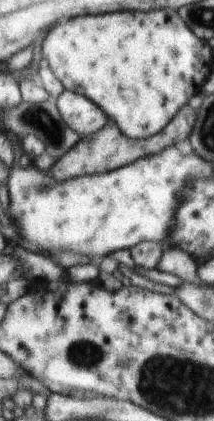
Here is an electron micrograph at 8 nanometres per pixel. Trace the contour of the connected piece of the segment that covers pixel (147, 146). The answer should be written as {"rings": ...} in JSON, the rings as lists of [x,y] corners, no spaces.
{"rings":[[[187,103],[176,112],[171,122],[164,127],[163,131],[156,135],[142,139],[133,139],[121,133],[113,122],[108,121],[103,128],[100,128],[93,135],[81,136],[80,139],[67,151],[61,155],[47,170],[47,173],[58,183],[67,179],[75,179],[79,176],[91,176],[106,173],[128,164],[136,163],[137,160],[156,155],[163,152],[165,148],[171,148],[177,142],[183,142],[191,135],[192,127],[195,126],[196,111]]]}

